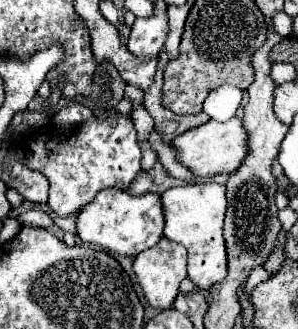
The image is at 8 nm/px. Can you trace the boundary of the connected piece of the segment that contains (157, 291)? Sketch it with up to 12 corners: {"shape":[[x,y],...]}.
{"shape":[[168,238],[134,260],[156,310],[172,308],[186,278],[186,248]]}

